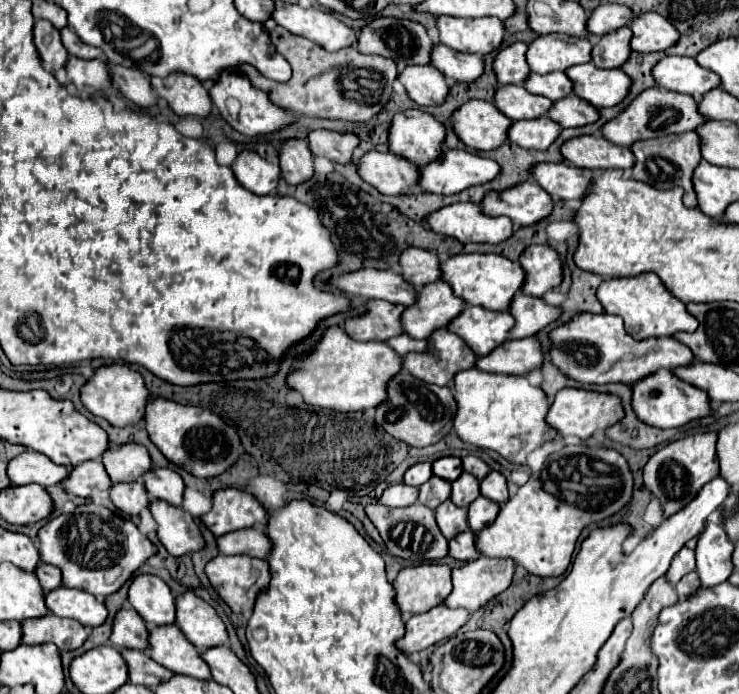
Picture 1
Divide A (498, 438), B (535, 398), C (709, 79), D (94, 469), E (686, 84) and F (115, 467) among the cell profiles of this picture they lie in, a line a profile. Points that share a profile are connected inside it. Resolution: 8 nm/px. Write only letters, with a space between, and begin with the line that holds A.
A B
C E
D
F

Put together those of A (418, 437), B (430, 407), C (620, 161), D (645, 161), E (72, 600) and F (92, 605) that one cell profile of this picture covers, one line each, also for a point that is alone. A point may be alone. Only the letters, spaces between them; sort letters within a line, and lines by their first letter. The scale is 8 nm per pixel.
A B
C
D
E F

